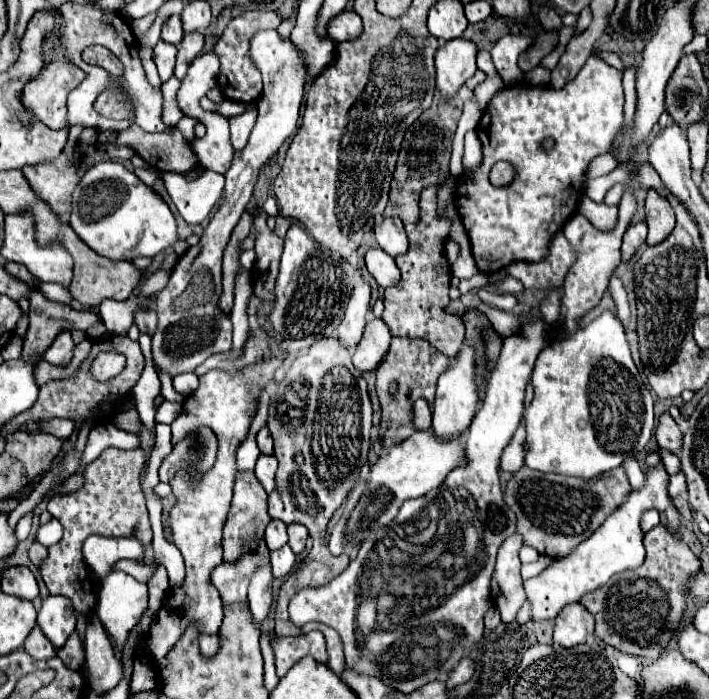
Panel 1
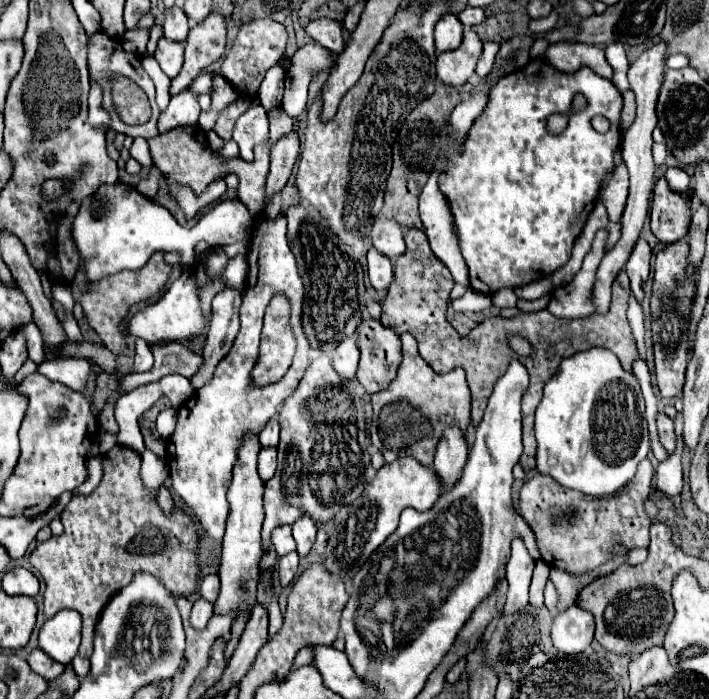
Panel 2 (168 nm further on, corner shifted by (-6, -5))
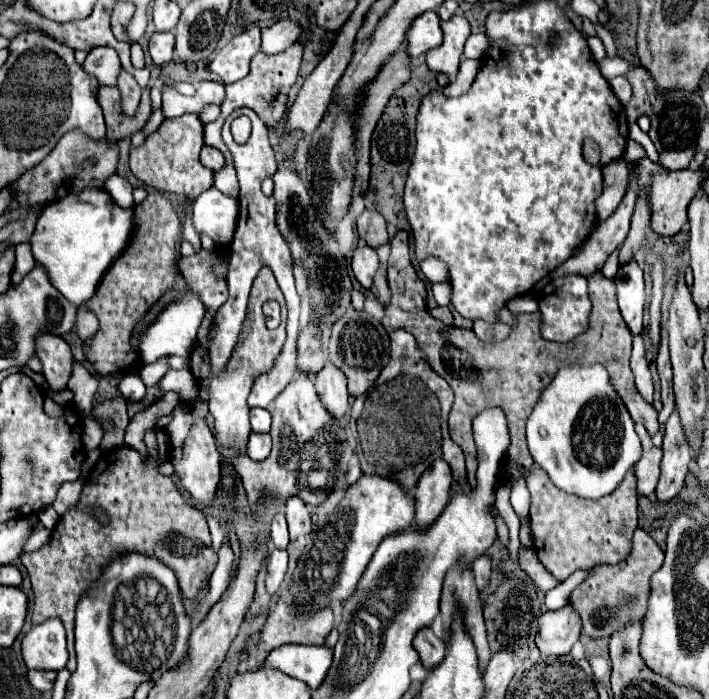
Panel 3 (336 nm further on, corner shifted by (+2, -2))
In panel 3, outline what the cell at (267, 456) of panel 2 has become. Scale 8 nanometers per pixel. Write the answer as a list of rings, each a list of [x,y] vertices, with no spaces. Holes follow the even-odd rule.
[[[250,433],[248,439],[248,457],[252,461],[264,461],[270,453],[270,435],[268,433]]]

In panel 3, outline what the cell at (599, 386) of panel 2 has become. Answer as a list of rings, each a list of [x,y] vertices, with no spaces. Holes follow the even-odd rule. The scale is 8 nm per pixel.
[[[602,363],[564,365],[542,389],[528,417],[526,437],[536,465],[548,473],[552,483],[588,499],[610,495],[642,453],[634,421]]]

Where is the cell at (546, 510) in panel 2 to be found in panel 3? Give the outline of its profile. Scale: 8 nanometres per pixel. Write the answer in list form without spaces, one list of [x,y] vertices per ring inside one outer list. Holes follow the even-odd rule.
[[[540,467],[526,473],[526,485],[532,495],[532,541],[542,565],[560,581],[578,569],[598,563],[620,563],[630,555],[632,535],[638,527],[636,475],[630,469],[614,493],[592,501],[558,489]]]

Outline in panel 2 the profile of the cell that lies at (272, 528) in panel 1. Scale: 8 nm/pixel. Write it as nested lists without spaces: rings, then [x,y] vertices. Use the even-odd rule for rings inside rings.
[[[278,526],[272,532],[272,542],[274,542],[274,548],[276,548],[278,556],[286,556],[288,552],[294,552],[296,542],[292,538],[292,526]]]

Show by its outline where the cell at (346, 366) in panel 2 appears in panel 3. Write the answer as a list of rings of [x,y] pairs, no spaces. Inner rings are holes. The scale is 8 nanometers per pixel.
[[[330,361],[318,371],[316,375],[316,389],[324,401],[324,407],[338,419],[342,419],[350,407],[350,393],[348,393],[348,379],[344,373],[332,365]]]

